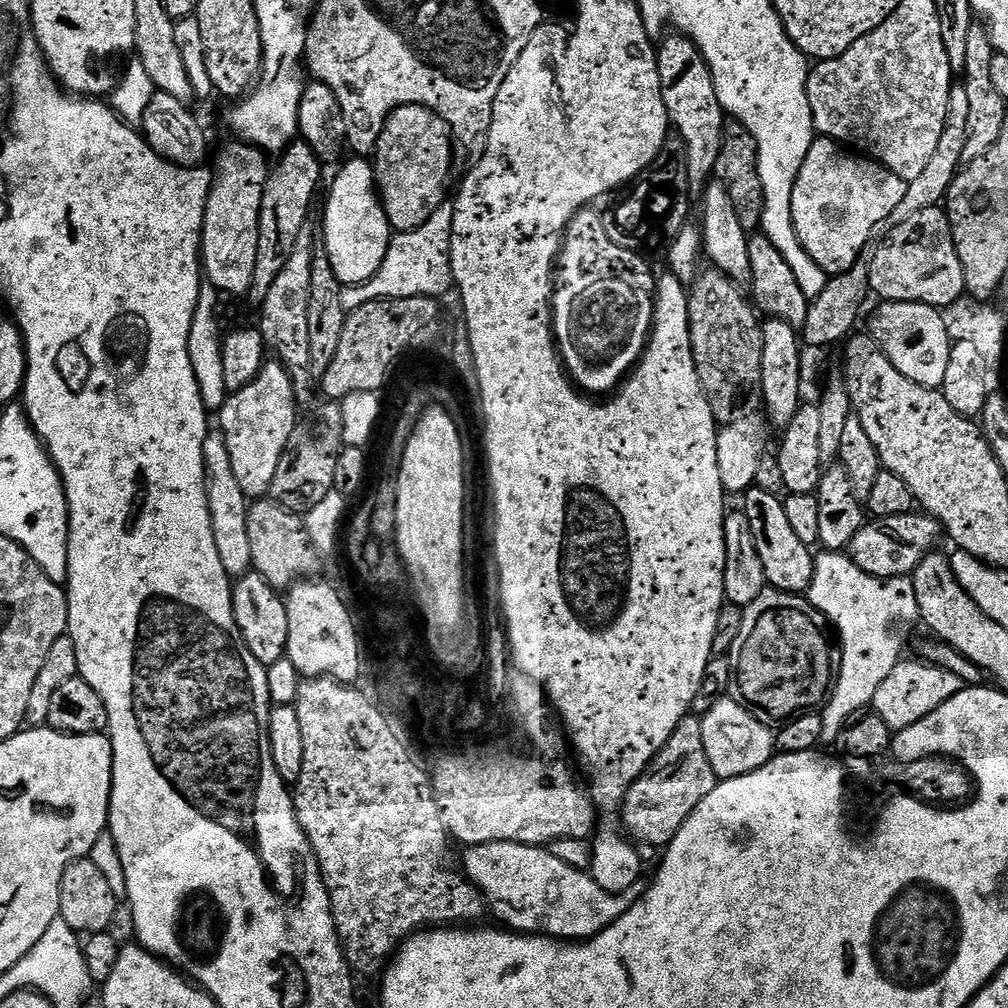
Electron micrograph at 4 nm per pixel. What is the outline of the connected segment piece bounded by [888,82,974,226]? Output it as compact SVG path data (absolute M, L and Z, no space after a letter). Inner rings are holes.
M953 83L952 93L948 99L948 117L946 126L942 130L942 142L938 142L938 150L934 150L934 158L930 158L926 170L918 174L918 178L910 181L906 194L902 202L890 214L888 224L895 226L897 224L912 224L915 216L919 212L924 212L927 208L932 208L936 203L943 201L948 195L948 187L952 185L952 179L962 167L964 160L964 147L968 141L968 119L970 118L970 106L974 101L968 97L967 87L963 83Z

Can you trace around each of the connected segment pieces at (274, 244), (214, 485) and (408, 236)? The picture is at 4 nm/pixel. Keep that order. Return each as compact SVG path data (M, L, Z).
M297 138L283 149L279 157L280 165L273 167L262 194L260 221L258 222L258 258L261 262L276 260L283 262L290 258L298 242L298 234L309 223L308 211L312 208L312 199L316 196L316 187L320 184L322 165L311 145L303 138Z
M219 430L209 431L204 443L204 474L208 482L208 505L212 515L214 546L226 562L232 560L251 561L250 537L246 530L249 497L245 496L238 478L234 478L234 466L230 466L230 450L226 450L224 433Z
M445 202L438 210L434 210L425 224L418 226L412 232L397 232L388 243L388 253L382 262L382 266L366 281L359 285L360 300L397 300L398 298L410 298L411 296L431 296L440 298L443 292L453 291L454 281L452 279L452 219L454 218L454 207Z

